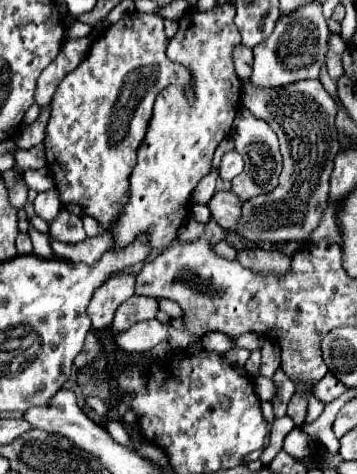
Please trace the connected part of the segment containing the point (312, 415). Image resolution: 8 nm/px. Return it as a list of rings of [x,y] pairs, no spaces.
[[[304,387],[304,389],[308,393],[308,417],[306,419],[316,419],[316,417],[320,417],[320,413],[324,411],[326,405],[312,395],[312,387]]]

